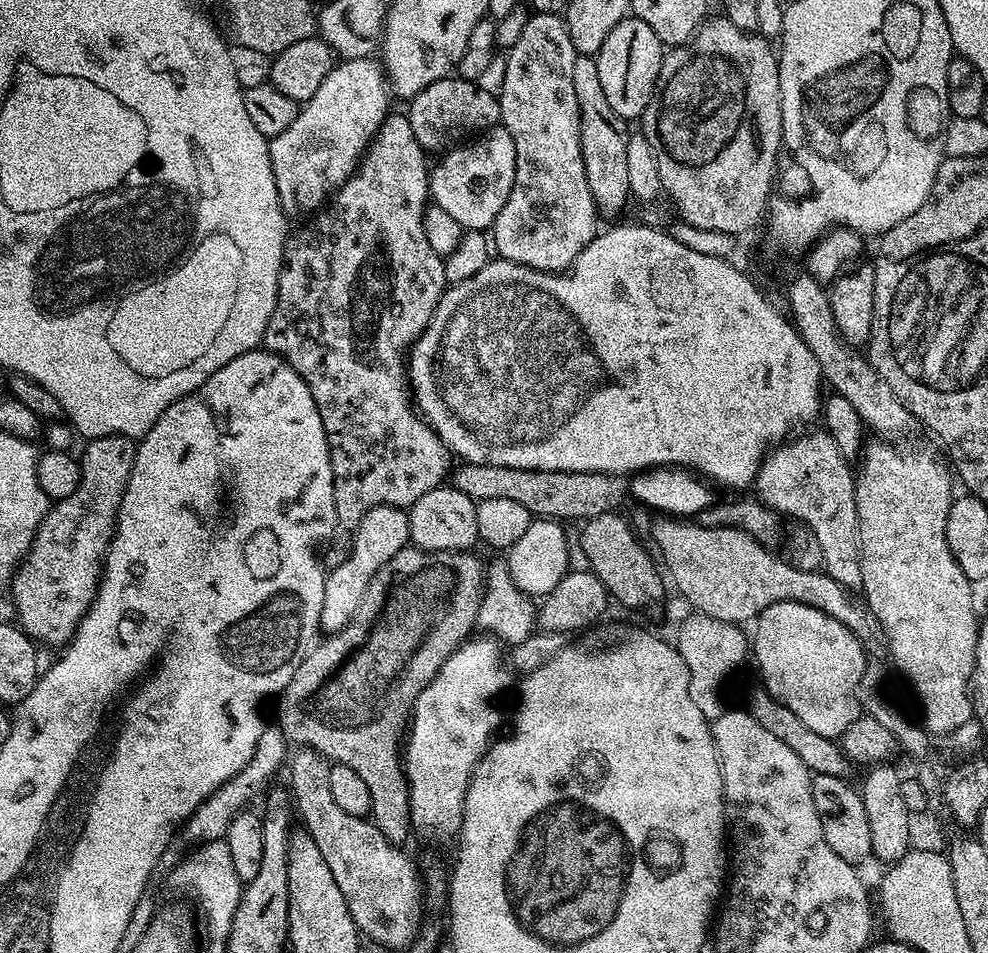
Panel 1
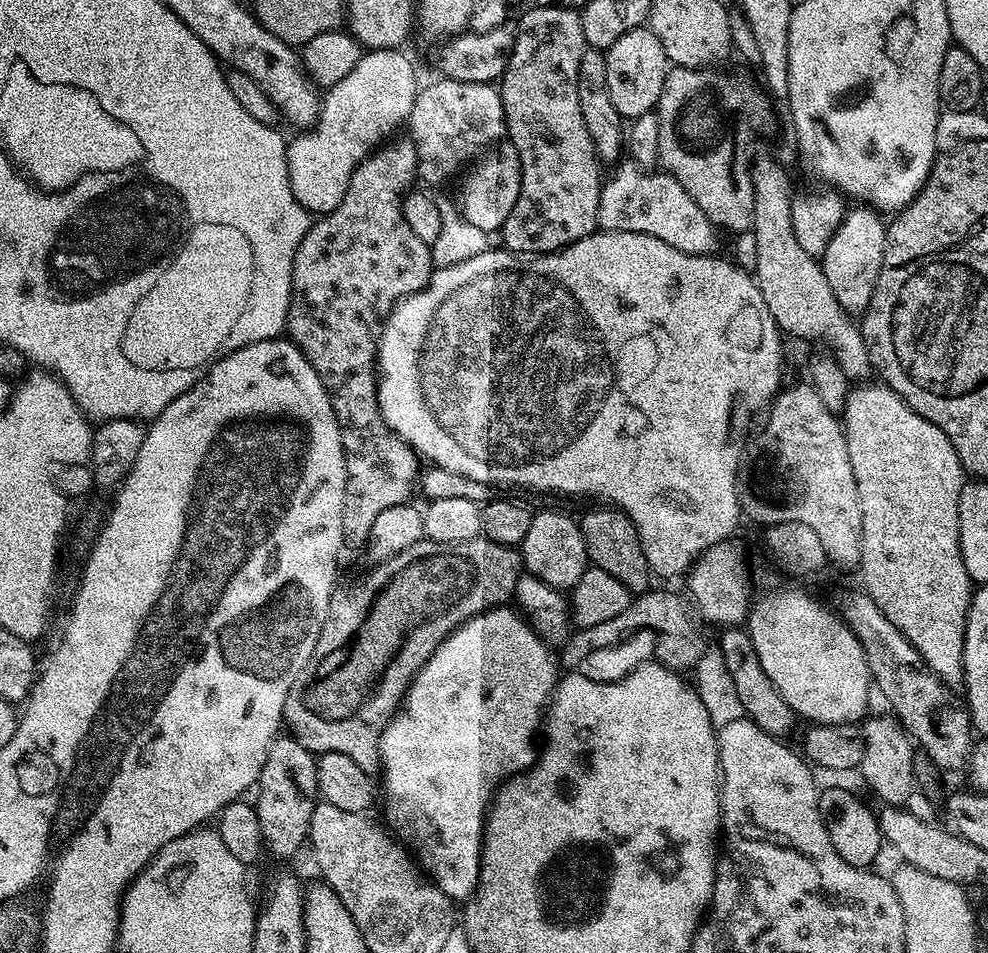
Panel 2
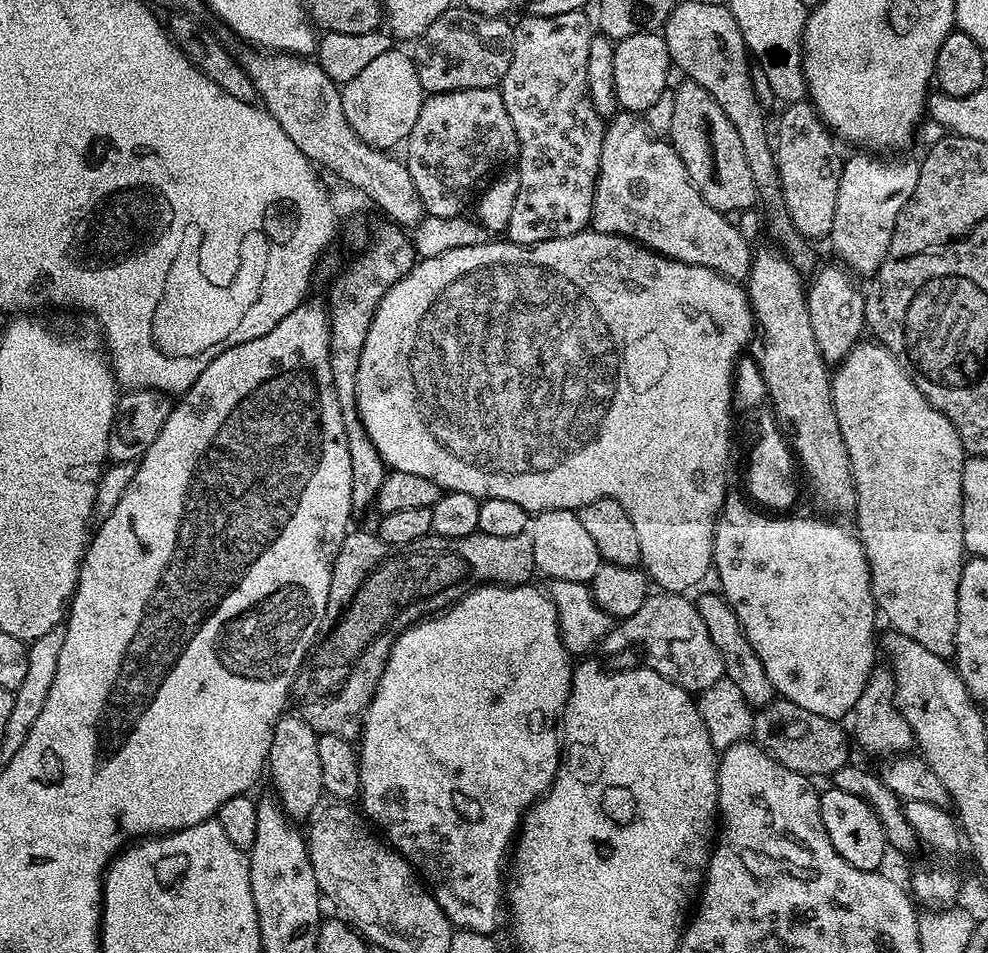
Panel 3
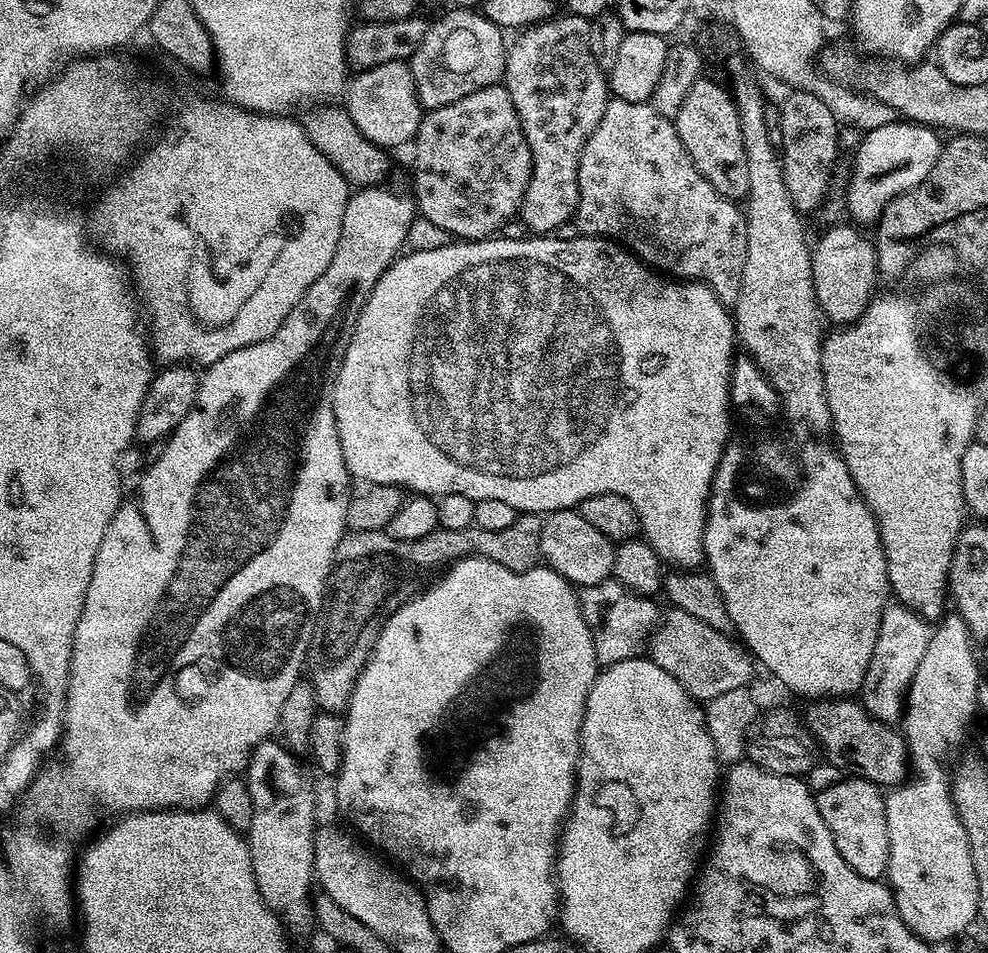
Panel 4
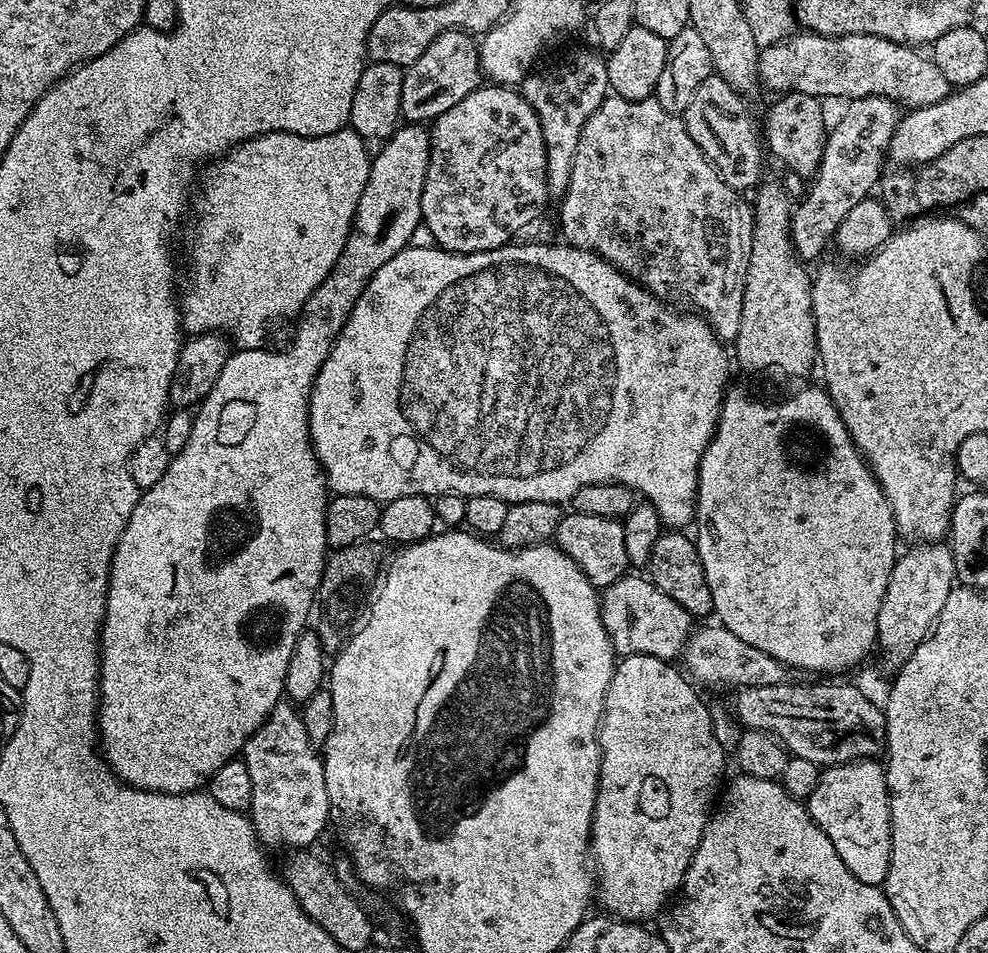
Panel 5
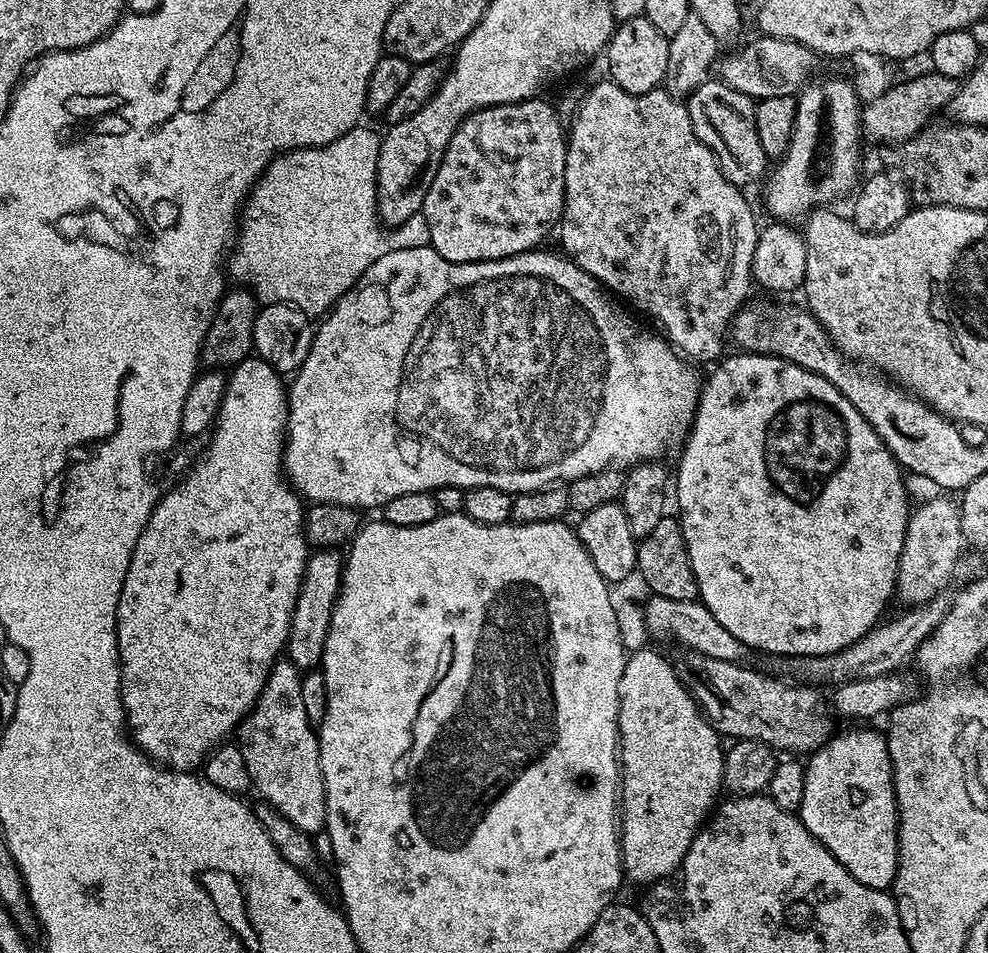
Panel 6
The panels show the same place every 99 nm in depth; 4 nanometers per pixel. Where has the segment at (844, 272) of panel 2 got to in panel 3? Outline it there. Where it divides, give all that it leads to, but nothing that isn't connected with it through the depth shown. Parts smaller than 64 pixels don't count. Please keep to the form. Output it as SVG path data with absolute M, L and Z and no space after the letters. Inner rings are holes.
M857 151L857 156L847 157L844 160L844 169L840 171L840 181L838 182L838 206L834 206L834 226L830 243L836 251L835 259L841 265L847 267L848 271L857 277L871 277L882 266L882 262L888 257L890 250L890 238L894 226L898 222L898 214L902 206L914 194L918 186L918 174L920 165L914 159L900 160L897 164L887 164L884 160L879 160L879 155L869 154L867 151Z

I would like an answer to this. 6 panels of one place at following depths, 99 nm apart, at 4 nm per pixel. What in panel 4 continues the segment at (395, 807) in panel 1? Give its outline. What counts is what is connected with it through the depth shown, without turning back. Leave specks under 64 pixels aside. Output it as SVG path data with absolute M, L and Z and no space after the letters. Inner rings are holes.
M520 514L511 526L506 526L506 530L482 530L478 527L463 528L462 530L446 530L445 528L438 527L430 534L426 534L426 538L418 538L414 542L402 542L390 538L387 531L383 532L354 532L349 531L338 542L336 553L332 559L332 572L328 576L328 586L324 594L324 607L321 611L319 621L316 625L316 633L312 635L312 642L308 649L308 659L306 661L306 679L312 685L314 694L316 695L317 709L325 712L335 712L337 714L343 713L348 707L348 700L352 696L352 691L356 685L356 679L359 678L361 670L364 669L365 662L368 661L369 656L372 655L372 648L376 644L376 640L380 636L380 632L384 628L384 624L392 617L395 612L407 604L413 596L417 595L425 587L427 578L431 572L439 573L441 570L447 569L449 564L455 564L458 560L465 560L468 556L481 556L487 560L498 562L502 566L506 566L506 570L514 570L515 572L525 572L531 568L537 567L541 563L542 557L540 555L540 547L542 546L542 530L544 529L545 517L540 514Z

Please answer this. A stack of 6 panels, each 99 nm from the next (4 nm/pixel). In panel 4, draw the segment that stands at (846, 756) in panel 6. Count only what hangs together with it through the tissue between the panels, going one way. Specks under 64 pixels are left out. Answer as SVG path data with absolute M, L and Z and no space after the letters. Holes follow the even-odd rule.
M842 778L834 786L826 786L826 790L815 793L815 797L818 814L822 814L822 822L830 826L834 846L838 846L838 854L842 854L848 865L862 874L862 878L881 879L887 873L890 858L885 793L868 780Z

